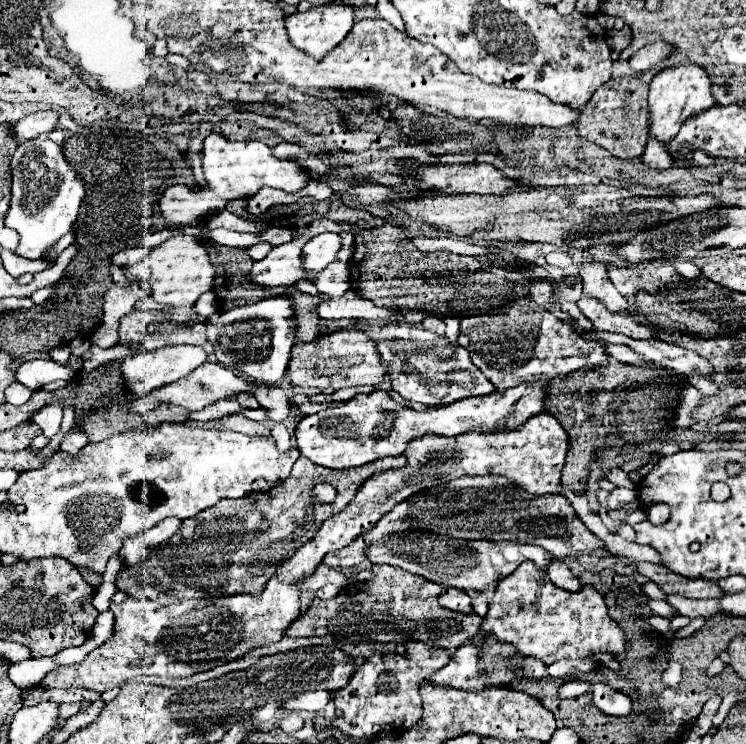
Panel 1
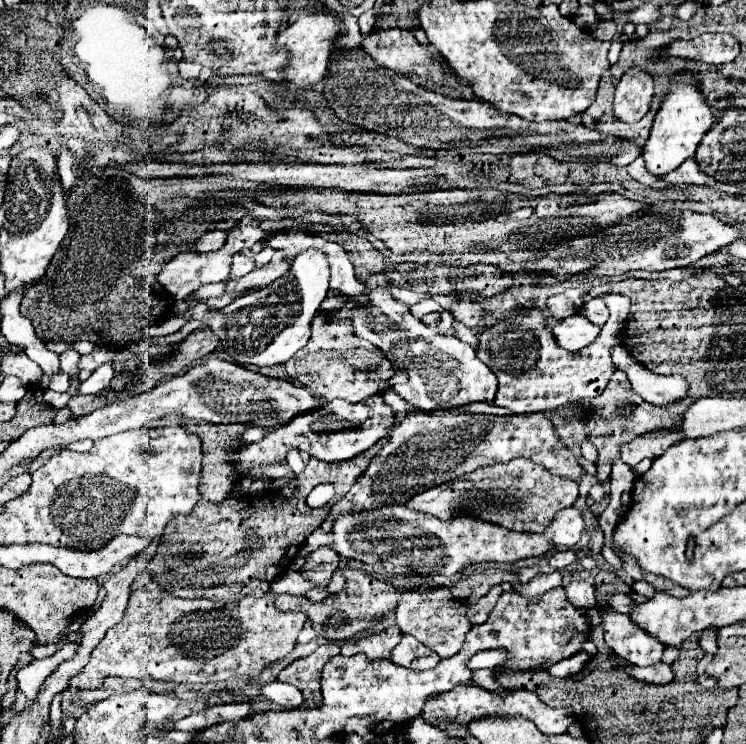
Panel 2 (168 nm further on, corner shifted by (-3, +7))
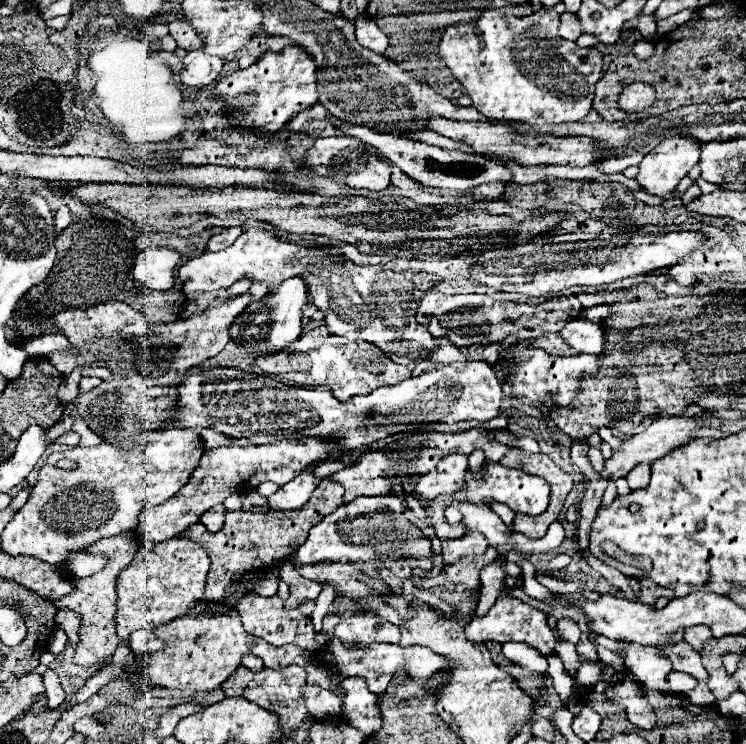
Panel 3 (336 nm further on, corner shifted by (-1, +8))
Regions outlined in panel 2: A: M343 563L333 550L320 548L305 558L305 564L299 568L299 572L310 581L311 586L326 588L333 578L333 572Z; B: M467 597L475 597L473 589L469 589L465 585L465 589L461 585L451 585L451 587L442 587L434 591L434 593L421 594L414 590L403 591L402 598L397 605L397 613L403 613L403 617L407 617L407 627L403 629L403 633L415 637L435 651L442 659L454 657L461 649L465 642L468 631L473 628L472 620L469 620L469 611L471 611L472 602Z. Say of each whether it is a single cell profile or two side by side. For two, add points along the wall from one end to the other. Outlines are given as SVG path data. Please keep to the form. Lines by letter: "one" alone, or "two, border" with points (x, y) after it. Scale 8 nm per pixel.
A: one
B: one

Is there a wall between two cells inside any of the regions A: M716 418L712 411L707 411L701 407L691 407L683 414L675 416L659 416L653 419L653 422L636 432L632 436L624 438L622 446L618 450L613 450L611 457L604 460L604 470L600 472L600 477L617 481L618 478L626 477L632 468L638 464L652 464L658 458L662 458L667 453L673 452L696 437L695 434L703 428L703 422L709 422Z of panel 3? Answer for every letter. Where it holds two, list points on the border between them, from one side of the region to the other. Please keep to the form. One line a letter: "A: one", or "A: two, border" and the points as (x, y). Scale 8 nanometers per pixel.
A: one

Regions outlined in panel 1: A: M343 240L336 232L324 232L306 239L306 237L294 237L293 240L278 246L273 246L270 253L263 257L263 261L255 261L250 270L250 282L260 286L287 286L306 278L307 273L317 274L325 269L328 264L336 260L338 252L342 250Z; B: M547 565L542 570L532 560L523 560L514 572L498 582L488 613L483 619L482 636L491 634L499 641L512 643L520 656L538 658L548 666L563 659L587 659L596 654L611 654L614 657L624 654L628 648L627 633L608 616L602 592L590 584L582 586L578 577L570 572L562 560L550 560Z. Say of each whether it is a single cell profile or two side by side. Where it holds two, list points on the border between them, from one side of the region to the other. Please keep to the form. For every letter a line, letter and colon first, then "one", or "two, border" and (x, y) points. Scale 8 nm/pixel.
A: two, border (307, 239), (301, 247), (300, 256), (302, 267), (306, 273)
B: two, border (545, 569), (547, 577), (555, 585), (570, 591), (582, 588)

